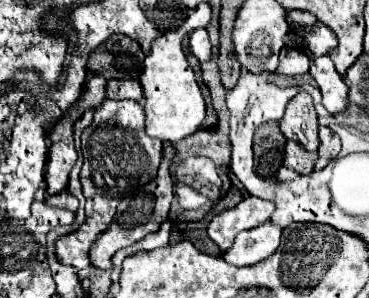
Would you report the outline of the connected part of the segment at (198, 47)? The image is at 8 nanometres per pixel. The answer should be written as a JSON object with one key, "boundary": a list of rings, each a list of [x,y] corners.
{"boundary":[[[195,30],[189,38],[191,44],[191,52],[199,58],[199,62],[209,62],[211,60],[211,42],[209,42],[209,34],[207,30]]]}

